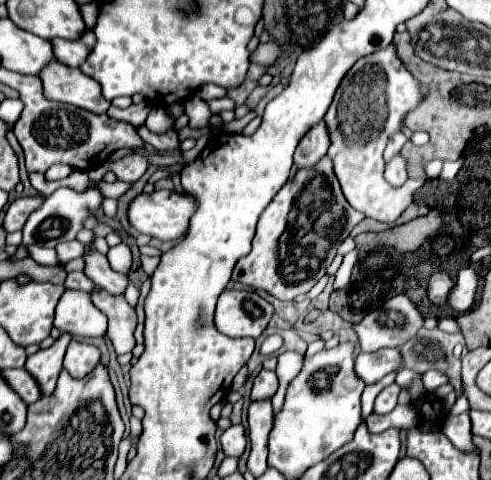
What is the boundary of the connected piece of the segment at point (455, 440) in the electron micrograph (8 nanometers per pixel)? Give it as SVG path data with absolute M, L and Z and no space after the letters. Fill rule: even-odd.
M461 413L461 415L451 415L443 421L443 433L451 439L451 443L463 451L463 447L475 447L471 441L471 421L469 421L469 413Z

